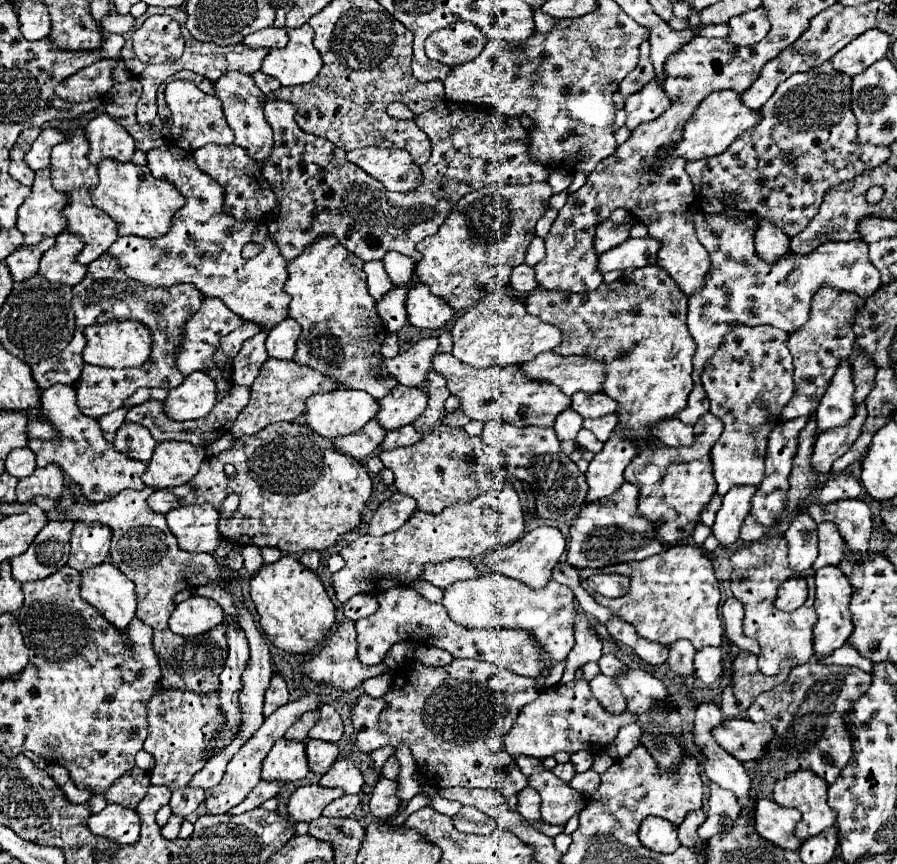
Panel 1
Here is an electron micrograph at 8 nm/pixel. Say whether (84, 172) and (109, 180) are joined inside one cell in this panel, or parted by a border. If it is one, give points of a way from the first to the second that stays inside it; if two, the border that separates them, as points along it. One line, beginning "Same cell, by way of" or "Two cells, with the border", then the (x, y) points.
Two cells, with the border (97, 165), (100, 182), (90, 189), (90, 195), (94, 205), (116, 221), (119, 236)

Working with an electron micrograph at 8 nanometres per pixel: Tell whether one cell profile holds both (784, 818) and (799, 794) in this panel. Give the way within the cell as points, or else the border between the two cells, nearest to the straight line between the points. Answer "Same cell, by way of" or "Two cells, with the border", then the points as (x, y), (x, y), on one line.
Two cells, with the border (773, 799), (780, 805), (789, 806), (789, 808), (800, 811), (801, 819), (796, 825), (794, 833), (803, 842)

